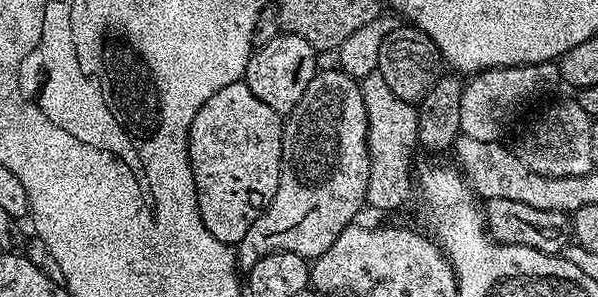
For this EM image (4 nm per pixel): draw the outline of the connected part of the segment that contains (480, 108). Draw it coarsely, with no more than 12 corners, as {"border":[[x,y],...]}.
{"border":[[556,62],[479,71],[461,89],[461,135],[496,143]]}

